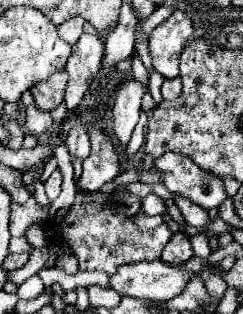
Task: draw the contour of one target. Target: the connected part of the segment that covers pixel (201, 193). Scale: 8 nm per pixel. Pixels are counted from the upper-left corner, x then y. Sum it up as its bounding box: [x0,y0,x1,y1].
[153,153,227,211]

